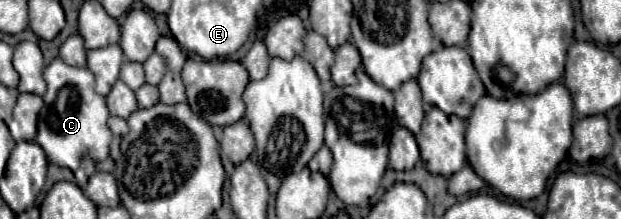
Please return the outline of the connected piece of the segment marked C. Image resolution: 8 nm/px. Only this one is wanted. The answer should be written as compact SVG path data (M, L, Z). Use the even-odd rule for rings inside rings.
M55 58L45 70L43 78L47 82L47 92L43 96L43 112L39 112L37 138L35 142L45 150L47 160L77 170L81 158L89 156L95 162L105 160L109 156L111 130L107 128L109 110L105 98L95 92L95 82L89 68L71 68L63 64L63 60Z

